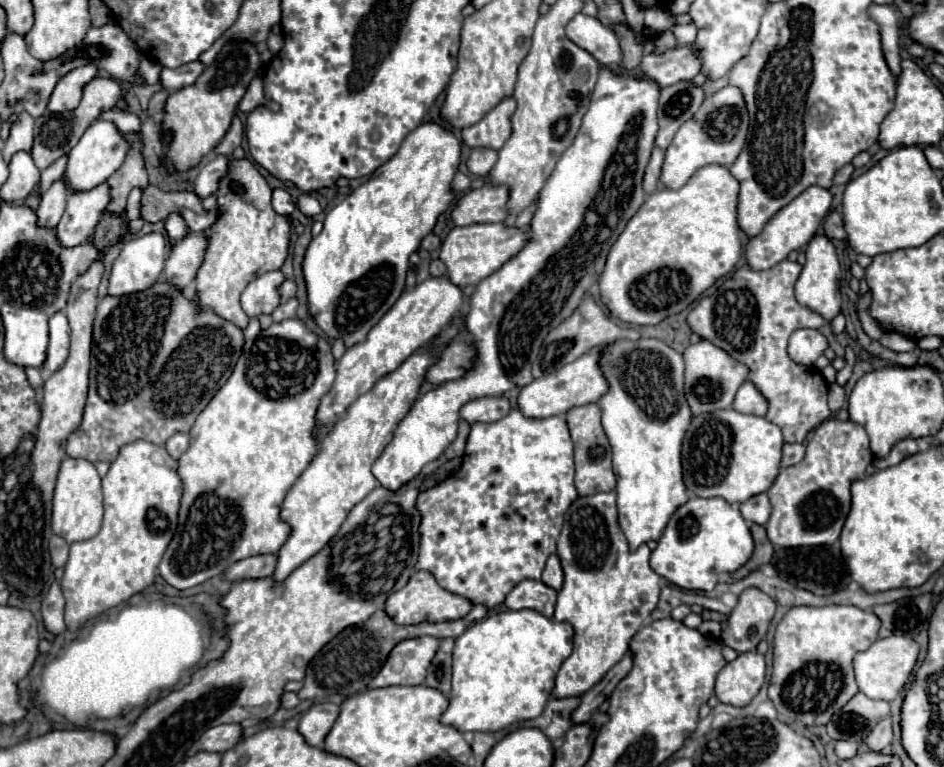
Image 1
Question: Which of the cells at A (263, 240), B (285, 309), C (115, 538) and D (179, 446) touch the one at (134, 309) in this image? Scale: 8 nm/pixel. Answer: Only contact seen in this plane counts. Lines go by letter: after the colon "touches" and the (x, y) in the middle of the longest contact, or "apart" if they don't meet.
A: touches (220, 316)
B: apart
C: touches (135, 441)
D: touches (174, 434)

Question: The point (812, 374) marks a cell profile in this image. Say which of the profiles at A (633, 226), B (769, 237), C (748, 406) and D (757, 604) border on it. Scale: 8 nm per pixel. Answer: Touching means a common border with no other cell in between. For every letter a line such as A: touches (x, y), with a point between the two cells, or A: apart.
A: touches (729, 273)
B: touches (764, 269)
C: touches (762, 395)
D: apart

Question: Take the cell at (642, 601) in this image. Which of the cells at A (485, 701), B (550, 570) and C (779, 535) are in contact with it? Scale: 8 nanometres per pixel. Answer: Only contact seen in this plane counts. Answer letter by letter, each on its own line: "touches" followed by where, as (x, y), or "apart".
A: touches (570, 652)
B: touches (562, 571)
C: apart

